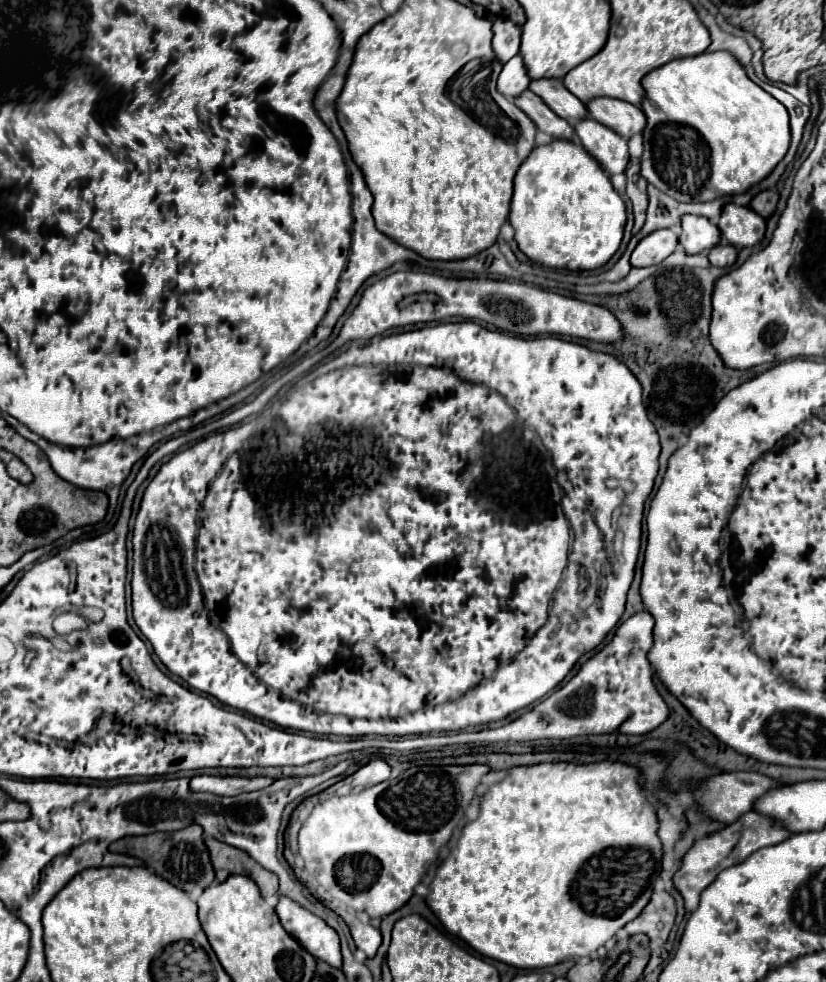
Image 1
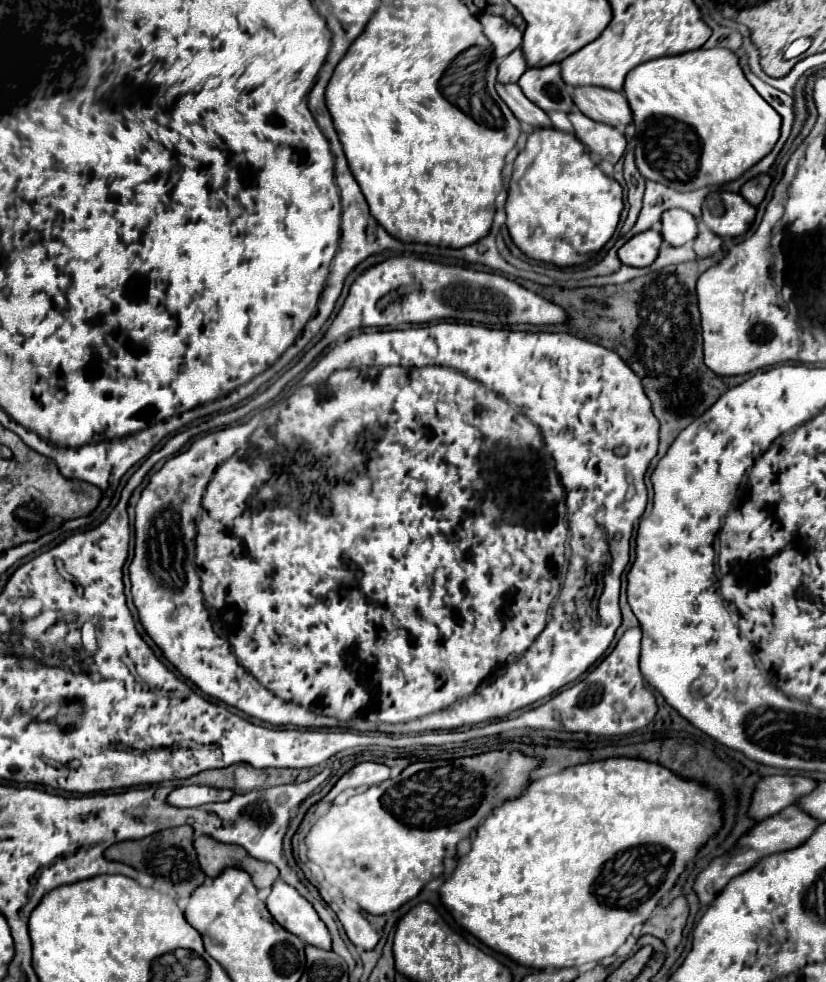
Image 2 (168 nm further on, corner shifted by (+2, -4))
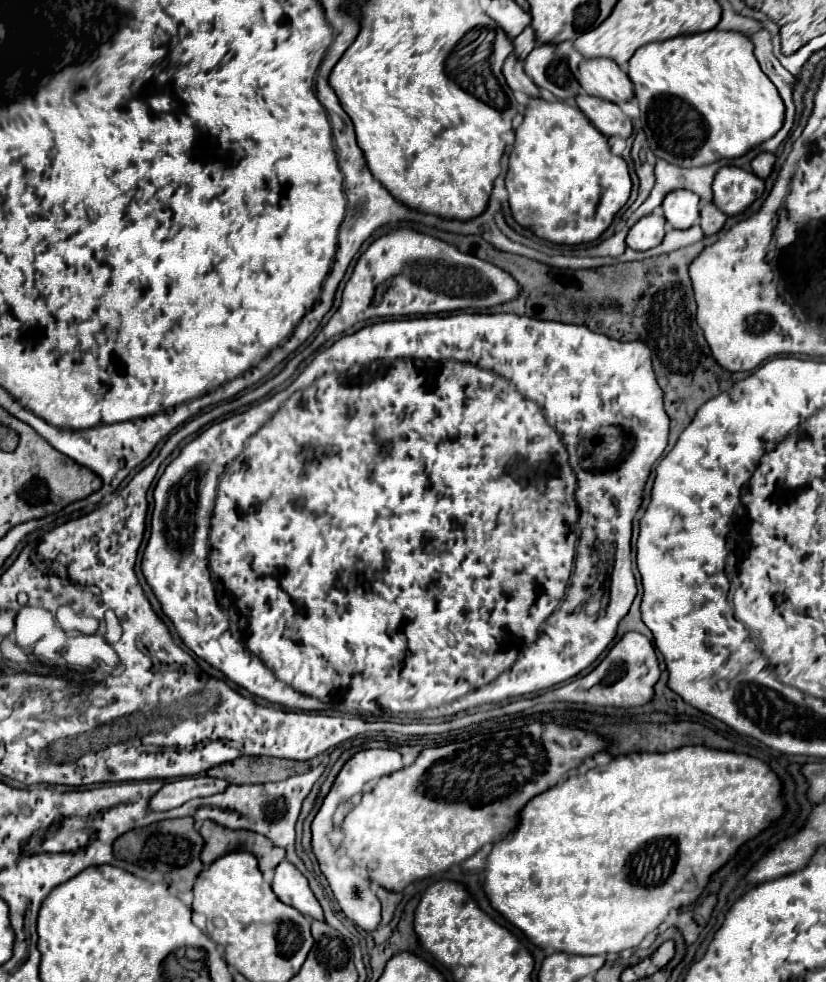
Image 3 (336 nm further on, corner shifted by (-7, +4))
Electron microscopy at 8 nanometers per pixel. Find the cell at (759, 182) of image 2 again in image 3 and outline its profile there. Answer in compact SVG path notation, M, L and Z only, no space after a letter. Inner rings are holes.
M761 152L759 156L753 158L751 162L751 170L759 176L759 178L767 178L771 168L773 168L773 162L775 162L775 154L771 152Z

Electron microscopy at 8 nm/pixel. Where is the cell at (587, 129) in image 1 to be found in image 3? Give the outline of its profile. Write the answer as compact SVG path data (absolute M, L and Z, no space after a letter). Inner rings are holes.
M581 94L577 96L577 106L605 136L613 136L613 134L621 138L631 136L633 132L631 120L621 112L617 104L589 96L589 94Z

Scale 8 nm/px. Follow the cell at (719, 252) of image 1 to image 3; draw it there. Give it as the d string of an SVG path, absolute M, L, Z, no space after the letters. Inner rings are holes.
M707 202L701 206L701 212L699 212L699 222L701 222L701 228L705 234L715 234L721 230L723 222L725 222L725 214L713 204L713 202Z

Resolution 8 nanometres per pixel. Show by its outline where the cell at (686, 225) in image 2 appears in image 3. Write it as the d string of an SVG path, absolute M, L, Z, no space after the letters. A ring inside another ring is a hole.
M673 190L661 204L667 222L673 228L689 228L699 218L699 196L691 190Z

